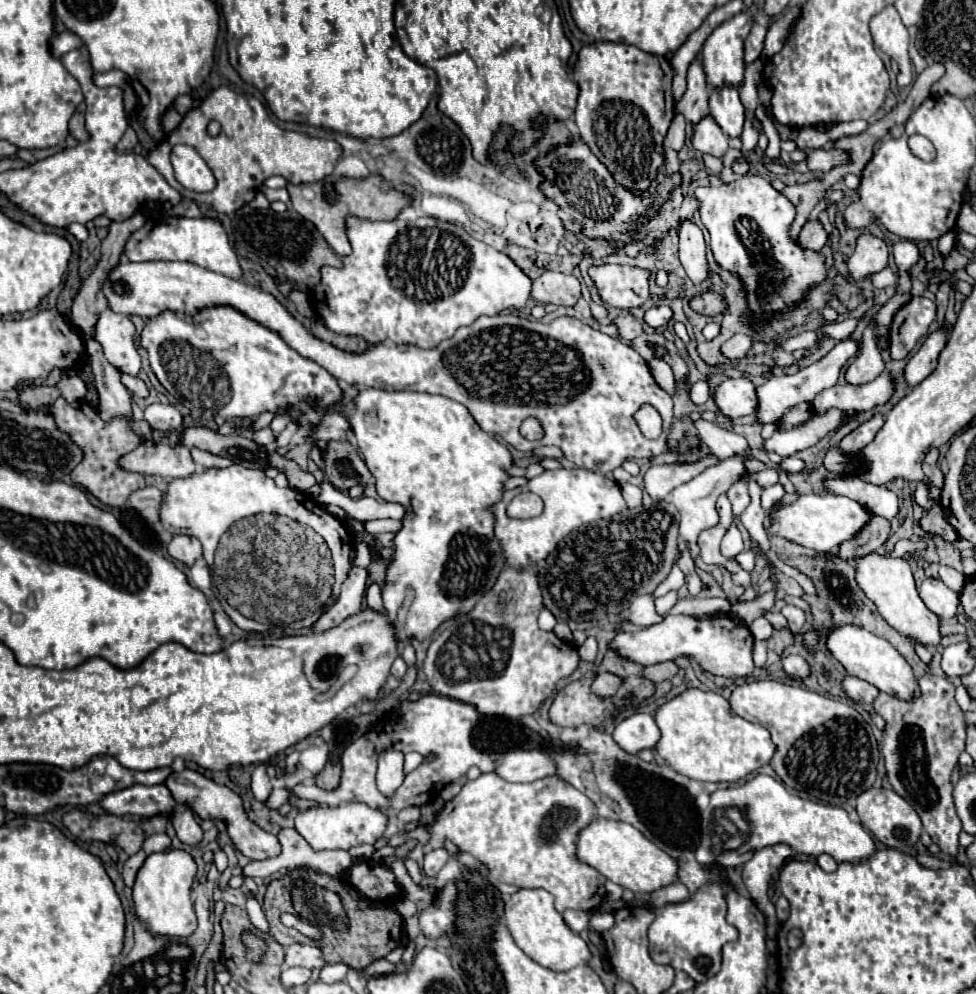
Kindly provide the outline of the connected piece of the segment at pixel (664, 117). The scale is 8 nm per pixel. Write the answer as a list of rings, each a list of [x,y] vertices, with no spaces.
[[[591,43],[585,45],[573,69],[573,77],[579,85],[579,101],[575,109],[575,123],[581,139],[589,145],[595,157],[609,169],[615,183],[629,189],[637,197],[655,197],[653,181],[665,169],[663,139],[675,115],[671,81],[673,69],[665,57],[653,57],[627,43]]]

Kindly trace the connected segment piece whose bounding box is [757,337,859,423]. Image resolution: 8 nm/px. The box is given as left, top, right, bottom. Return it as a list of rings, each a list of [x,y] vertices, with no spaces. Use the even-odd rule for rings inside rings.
[[[843,339],[839,341],[823,359],[819,359],[817,363],[809,365],[809,367],[801,367],[799,373],[795,375],[783,375],[783,377],[771,377],[765,385],[757,387],[757,397],[759,397],[759,407],[757,407],[757,417],[761,423],[771,423],[771,421],[777,421],[789,407],[801,403],[801,401],[813,401],[817,393],[821,393],[823,389],[827,387],[833,387],[837,383],[837,377],[839,377],[839,371],[841,367],[851,359],[855,357],[859,351],[859,343],[855,339]]]

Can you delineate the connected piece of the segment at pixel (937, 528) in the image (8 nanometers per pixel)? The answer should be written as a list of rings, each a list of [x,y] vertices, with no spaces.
[[[939,505],[925,511],[925,515],[921,517],[921,527],[923,527],[923,531],[927,531],[931,535],[939,535],[941,539],[947,539],[947,541],[957,539],[957,531],[947,523],[943,509]]]

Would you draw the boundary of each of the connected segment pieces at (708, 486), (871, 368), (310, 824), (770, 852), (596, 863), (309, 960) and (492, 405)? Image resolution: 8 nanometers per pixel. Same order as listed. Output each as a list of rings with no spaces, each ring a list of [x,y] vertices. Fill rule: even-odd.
[[[733,455],[733,457],[725,459],[725,461],[719,461],[713,467],[707,467],[703,473],[693,477],[689,483],[679,485],[679,487],[675,487],[671,491],[669,499],[671,499],[671,503],[677,507],[677,511],[681,515],[681,523],[679,523],[681,539],[687,541],[691,549],[697,549],[697,535],[703,529],[709,529],[709,527],[719,523],[719,515],[715,511],[715,501],[717,501],[717,497],[721,493],[727,493],[727,489],[745,473],[745,461],[747,461],[747,455]]]
[[[875,321],[867,323],[867,327],[863,331],[863,349],[861,349],[861,353],[855,357],[855,361],[849,365],[849,369],[845,373],[847,383],[853,383],[853,385],[869,383],[869,381],[873,381],[875,377],[879,377],[885,371],[883,357],[881,357],[877,345],[875,345],[875,329],[877,329]]]
[[[341,803],[335,807],[315,805],[299,811],[295,817],[295,829],[315,851],[323,851],[323,849],[349,851],[351,847],[363,843],[373,845],[383,835],[385,827],[387,827],[387,817],[379,809],[371,809],[363,803]]]
[[[771,845],[755,851],[755,855],[745,863],[743,867],[743,883],[761,909],[761,913],[767,919],[767,949],[773,953],[777,949],[775,943],[775,931],[777,931],[777,917],[775,917],[775,907],[769,901],[769,881],[771,875],[785,865],[785,861],[791,857],[791,847],[787,845]]]
[[[597,817],[585,829],[581,829],[575,857],[577,861],[597,869],[613,883],[631,889],[633,893],[651,893],[659,887],[667,887],[667,883],[677,879],[675,859],[671,859],[665,851],[659,851],[659,847],[655,847],[645,835],[639,835],[635,827],[613,819]]]
[[[291,945],[287,947],[285,963],[315,969],[315,967],[323,967],[323,955],[319,947],[313,947],[313,945]]]
[[[141,261],[141,263],[119,263],[103,283],[103,293],[109,301],[109,307],[115,313],[123,315],[139,315],[143,319],[153,319],[161,311],[181,311],[191,313],[207,305],[231,305],[245,313],[247,317],[267,325],[269,329],[277,331],[287,345],[291,345],[299,355],[315,361],[317,365],[325,367],[333,377],[343,379],[351,385],[365,385],[365,387],[377,387],[383,391],[421,391],[421,393],[433,393],[433,395],[445,395],[449,399],[459,401],[465,405],[479,427],[487,433],[503,437],[511,447],[519,451],[533,451],[541,445],[555,445],[561,447],[563,457],[571,461],[573,465],[589,471],[609,473],[625,459],[649,459],[659,453],[687,453],[691,449],[701,447],[699,435],[685,433],[681,441],[669,443],[671,433],[671,421],[673,421],[673,399],[667,391],[663,391],[657,381],[651,375],[649,365],[641,359],[637,351],[633,351],[629,345],[621,343],[619,339],[613,339],[601,331],[591,329],[589,325],[583,325],[575,317],[557,317],[551,323],[541,321],[529,321],[519,315],[503,313],[495,317],[481,315],[475,319],[469,327],[461,327],[453,339],[443,341],[435,349],[421,349],[415,345],[395,345],[395,343],[377,343],[371,345],[363,355],[347,355],[345,351],[339,351],[337,347],[331,347],[323,343],[321,339],[315,339],[273,295],[261,291],[261,287],[251,287],[241,281],[229,279],[225,275],[213,273],[209,269],[203,269],[195,263],[187,261]],[[641,405],[653,405],[661,417],[663,417],[663,433],[659,439],[651,441],[641,435],[637,429],[637,423],[633,419],[633,413]],[[535,417],[541,421],[543,437],[535,443],[527,441],[519,433],[519,425],[523,419]]]

